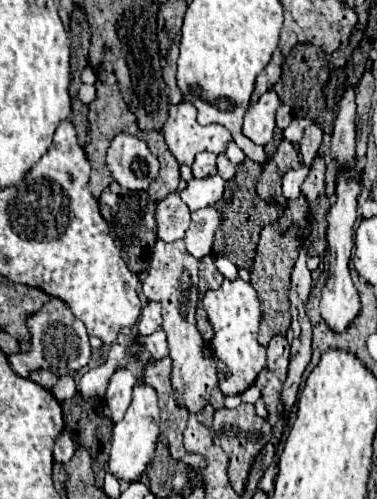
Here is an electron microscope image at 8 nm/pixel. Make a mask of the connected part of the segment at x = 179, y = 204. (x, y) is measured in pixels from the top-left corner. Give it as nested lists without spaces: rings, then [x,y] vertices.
[[[171,194],[171,196],[167,196],[167,200],[157,202],[155,220],[157,220],[159,240],[177,242],[185,236],[191,214],[189,214],[187,204],[179,198],[179,194]]]

